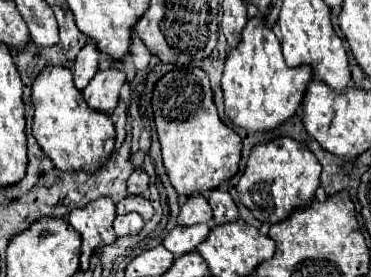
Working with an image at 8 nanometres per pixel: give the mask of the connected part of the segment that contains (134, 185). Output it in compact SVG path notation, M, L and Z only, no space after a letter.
M135 169L127 181L129 195L143 195L149 189L149 175L143 169Z

